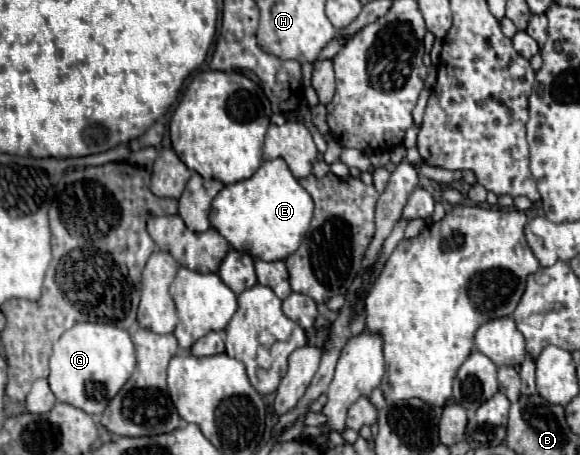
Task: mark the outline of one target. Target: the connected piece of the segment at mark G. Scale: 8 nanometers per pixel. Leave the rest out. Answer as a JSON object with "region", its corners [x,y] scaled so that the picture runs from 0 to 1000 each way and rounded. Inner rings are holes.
{"region":[[[129,710],[119,727],[112,727],[91,758],[88,780],[88,820],[84,820],[84,851],[95,864],[98,881],[119,886],[153,912],[174,912],[184,886],[205,864],[216,837],[226,829],[233,811],[233,763],[216,723],[181,714],[181,710]]]}

